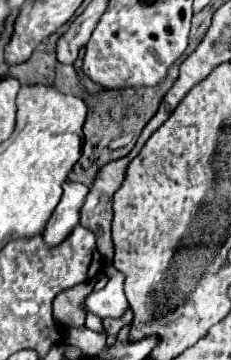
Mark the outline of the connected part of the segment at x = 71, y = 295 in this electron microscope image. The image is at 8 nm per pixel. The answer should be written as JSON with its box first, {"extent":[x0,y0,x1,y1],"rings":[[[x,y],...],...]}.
{"extent":[54,278,97,326],"rings":[[[97,278],[86,280],[84,284],[68,288],[54,298],[54,318],[62,326],[84,326],[86,312],[82,310],[82,302],[92,292],[97,281]]]}

